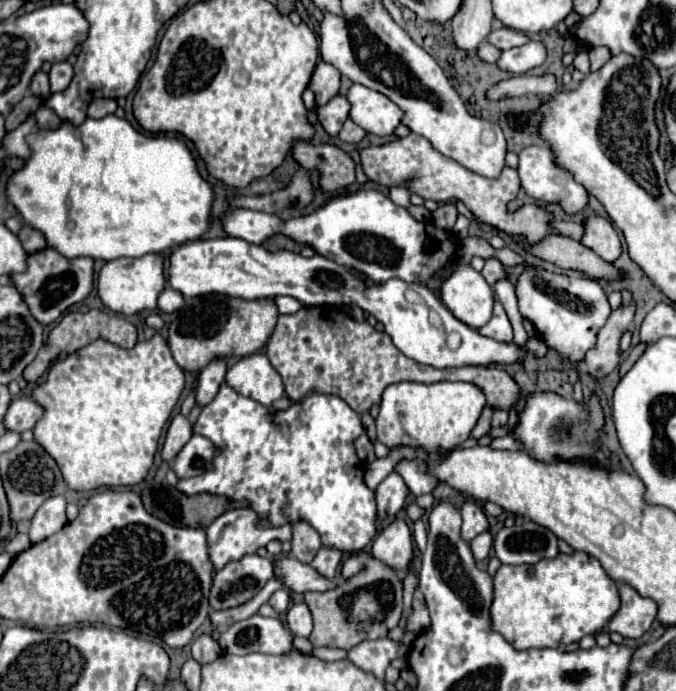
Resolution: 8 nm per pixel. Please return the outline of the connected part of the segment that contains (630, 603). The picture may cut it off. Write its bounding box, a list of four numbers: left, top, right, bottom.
[607,584,657,638]

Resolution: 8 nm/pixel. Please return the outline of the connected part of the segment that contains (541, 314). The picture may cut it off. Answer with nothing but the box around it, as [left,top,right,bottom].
[515,264,611,362]

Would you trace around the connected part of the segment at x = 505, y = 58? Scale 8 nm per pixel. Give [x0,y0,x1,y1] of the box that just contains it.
[497,40,547,74]

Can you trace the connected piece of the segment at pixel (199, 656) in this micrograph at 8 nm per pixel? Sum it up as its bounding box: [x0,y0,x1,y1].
[191,634,221,666]

